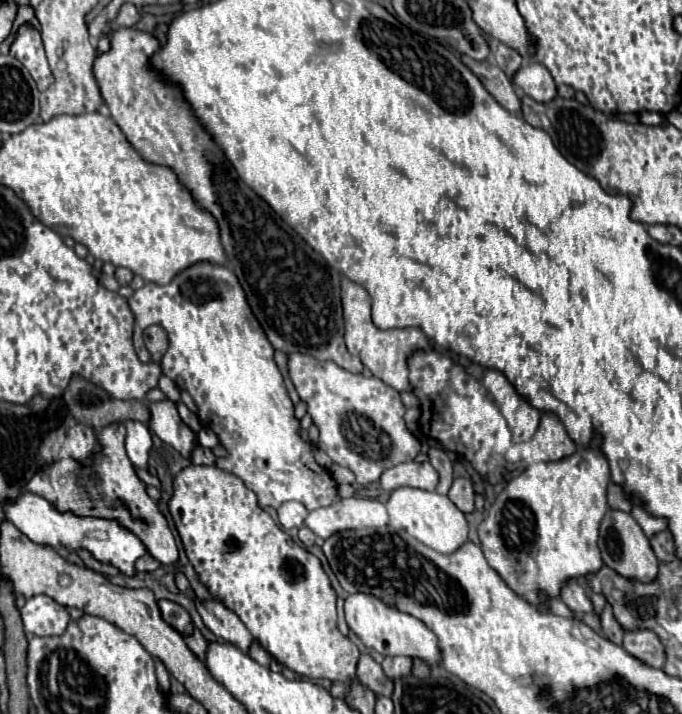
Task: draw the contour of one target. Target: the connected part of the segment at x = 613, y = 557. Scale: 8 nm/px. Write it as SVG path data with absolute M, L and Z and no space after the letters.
M608 510L602 524L600 524L600 540L598 540L602 560L608 568L612 568L616 574L638 580L638 582L654 582L658 576L658 560L654 556L654 550L648 542L648 538L642 534L640 526L634 522L634 518L620 510Z

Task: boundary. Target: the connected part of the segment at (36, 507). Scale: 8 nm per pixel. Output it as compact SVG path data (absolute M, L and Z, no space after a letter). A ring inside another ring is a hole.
M26 492L18 498L18 502L8 506L8 520L24 532L32 542L40 546L52 546L52 548L68 548L78 552L80 548L88 550L98 562L112 564L118 568L124 576L136 574L136 560L142 558L146 552L146 546L142 540L132 534L128 528L124 528L118 520L104 520L104 518L82 518L72 512L60 512L52 502L48 502L42 496L36 496L32 492Z

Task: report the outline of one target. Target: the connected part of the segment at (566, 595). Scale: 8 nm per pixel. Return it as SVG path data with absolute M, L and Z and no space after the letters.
M576 580L570 582L570 586L562 588L562 600L572 612L594 612L592 600L588 598L582 584L578 584Z

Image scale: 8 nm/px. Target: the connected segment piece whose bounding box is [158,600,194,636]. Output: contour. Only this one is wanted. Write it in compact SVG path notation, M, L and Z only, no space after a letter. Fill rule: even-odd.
M160 600L158 602L158 606L160 606L160 612L162 612L162 618L170 624L170 626L174 626L180 634L190 634L192 632L192 620L190 620L190 614L180 606L180 604L176 604L176 602L170 602L170 600Z

